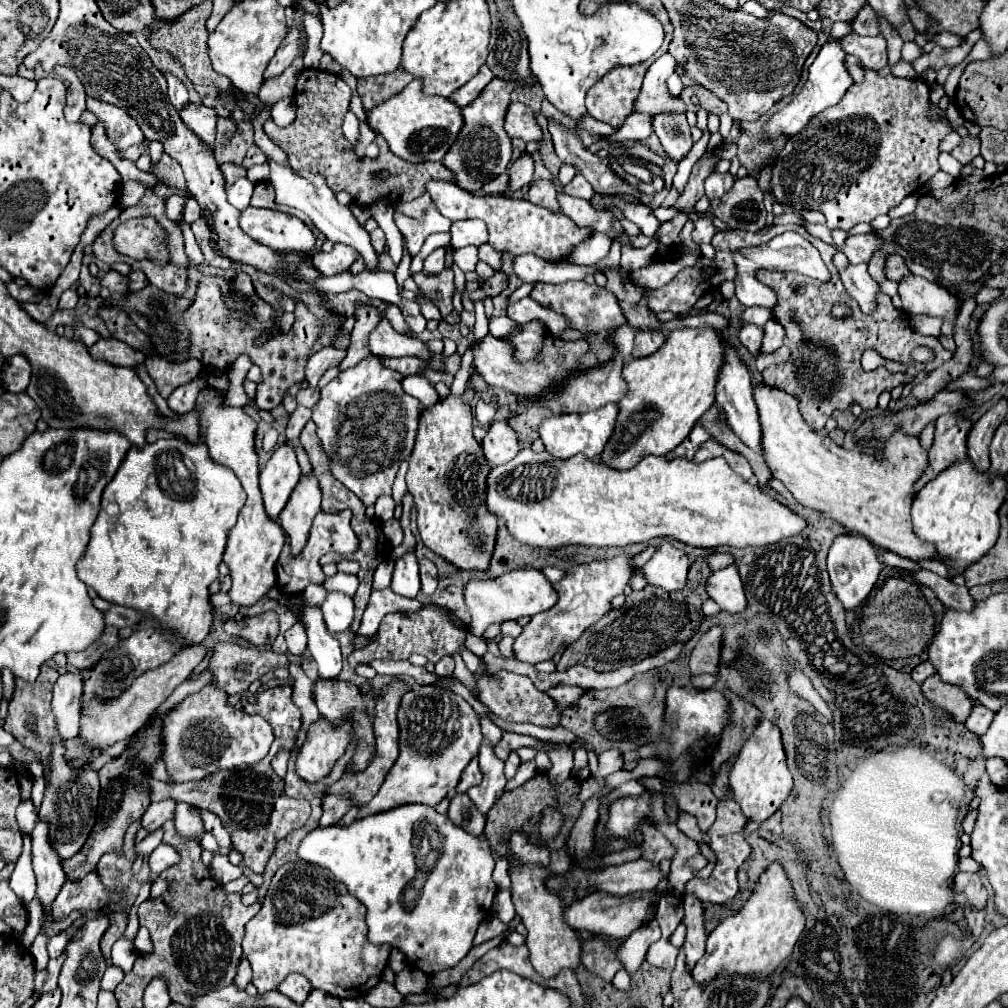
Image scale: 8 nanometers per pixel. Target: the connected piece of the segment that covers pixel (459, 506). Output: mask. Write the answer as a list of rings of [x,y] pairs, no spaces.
[[[448,395],[436,405],[422,409],[420,421],[418,421],[416,443],[408,459],[410,467],[406,473],[406,485],[414,497],[414,505],[418,511],[418,533],[420,533],[422,543],[434,553],[442,555],[446,561],[450,561],[458,569],[482,569],[484,571],[488,569],[488,561],[492,557],[498,519],[490,515],[484,505],[486,475],[490,471],[490,465],[482,455],[480,443],[472,437],[472,421],[474,421],[472,405],[464,401],[462,395],[460,397]]]

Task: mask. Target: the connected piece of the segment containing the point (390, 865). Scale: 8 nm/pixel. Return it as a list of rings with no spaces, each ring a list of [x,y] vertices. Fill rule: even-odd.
[[[408,803],[370,817],[354,819],[350,825],[336,823],[324,829],[318,827],[302,839],[298,857],[332,871],[334,877],[348,887],[350,895],[368,907],[366,925],[370,943],[398,947],[408,961],[424,973],[438,973],[458,965],[458,961],[470,951],[480,921],[490,915],[492,899],[498,891],[492,881],[494,857],[486,841],[468,835],[468,831],[456,827],[448,815],[440,815],[434,807],[420,803]]]

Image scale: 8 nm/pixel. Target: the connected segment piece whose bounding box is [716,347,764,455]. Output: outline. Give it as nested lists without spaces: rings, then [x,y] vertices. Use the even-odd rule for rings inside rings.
[[[726,347],[726,359],[724,359],[724,367],[720,371],[720,379],[716,383],[716,403],[718,407],[724,411],[730,429],[756,453],[764,453],[760,449],[760,415],[756,411],[756,401],[754,401],[754,387],[750,381],[750,373],[748,369],[742,365],[742,361],[738,359],[738,355]]]

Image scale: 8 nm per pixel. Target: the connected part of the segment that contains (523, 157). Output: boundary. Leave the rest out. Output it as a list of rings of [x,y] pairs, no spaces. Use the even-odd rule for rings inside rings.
[[[522,151],[520,157],[510,165],[510,189],[516,191],[522,185],[528,185],[534,175],[534,159],[528,151]]]

